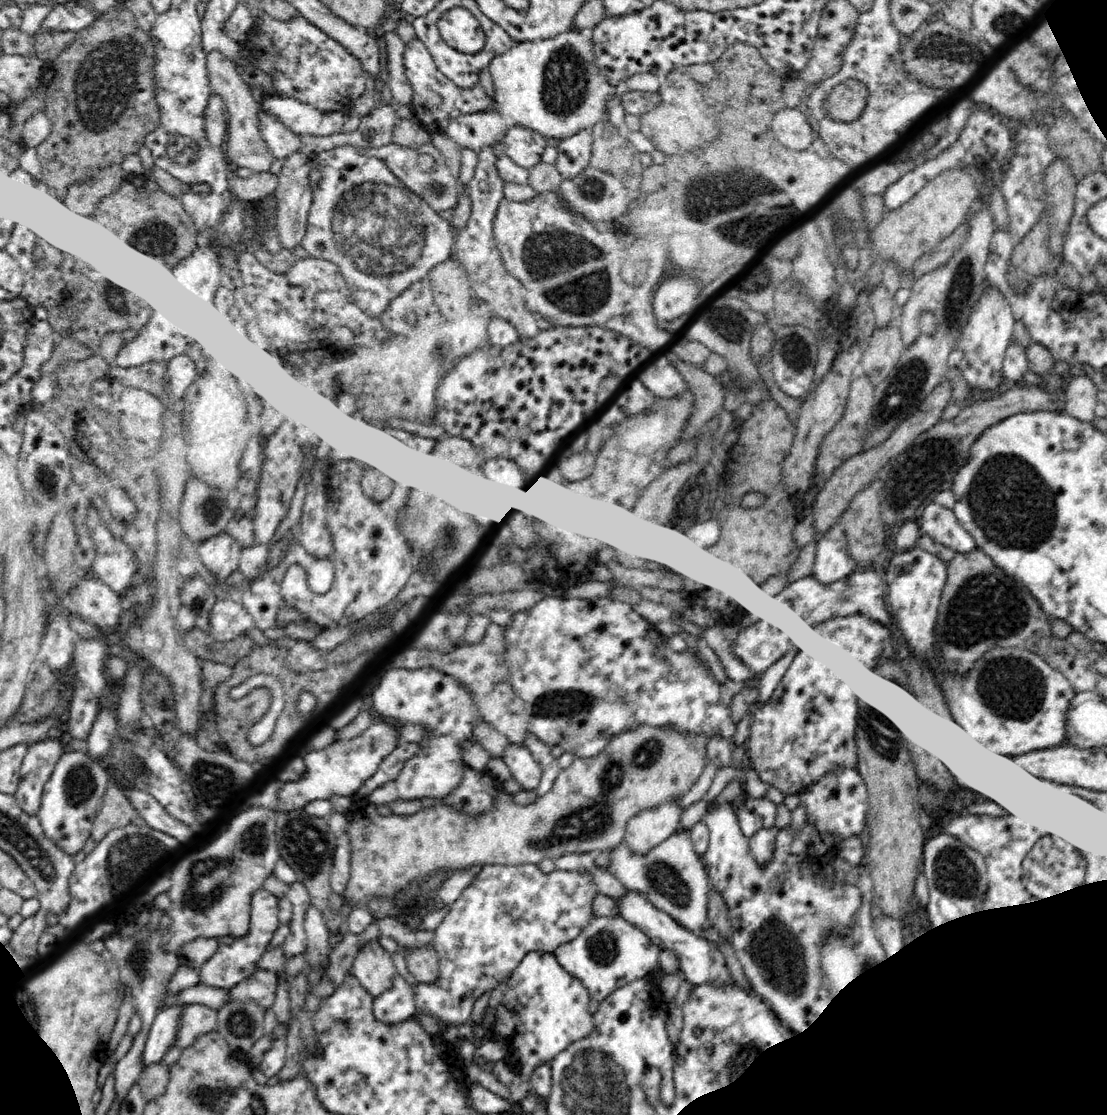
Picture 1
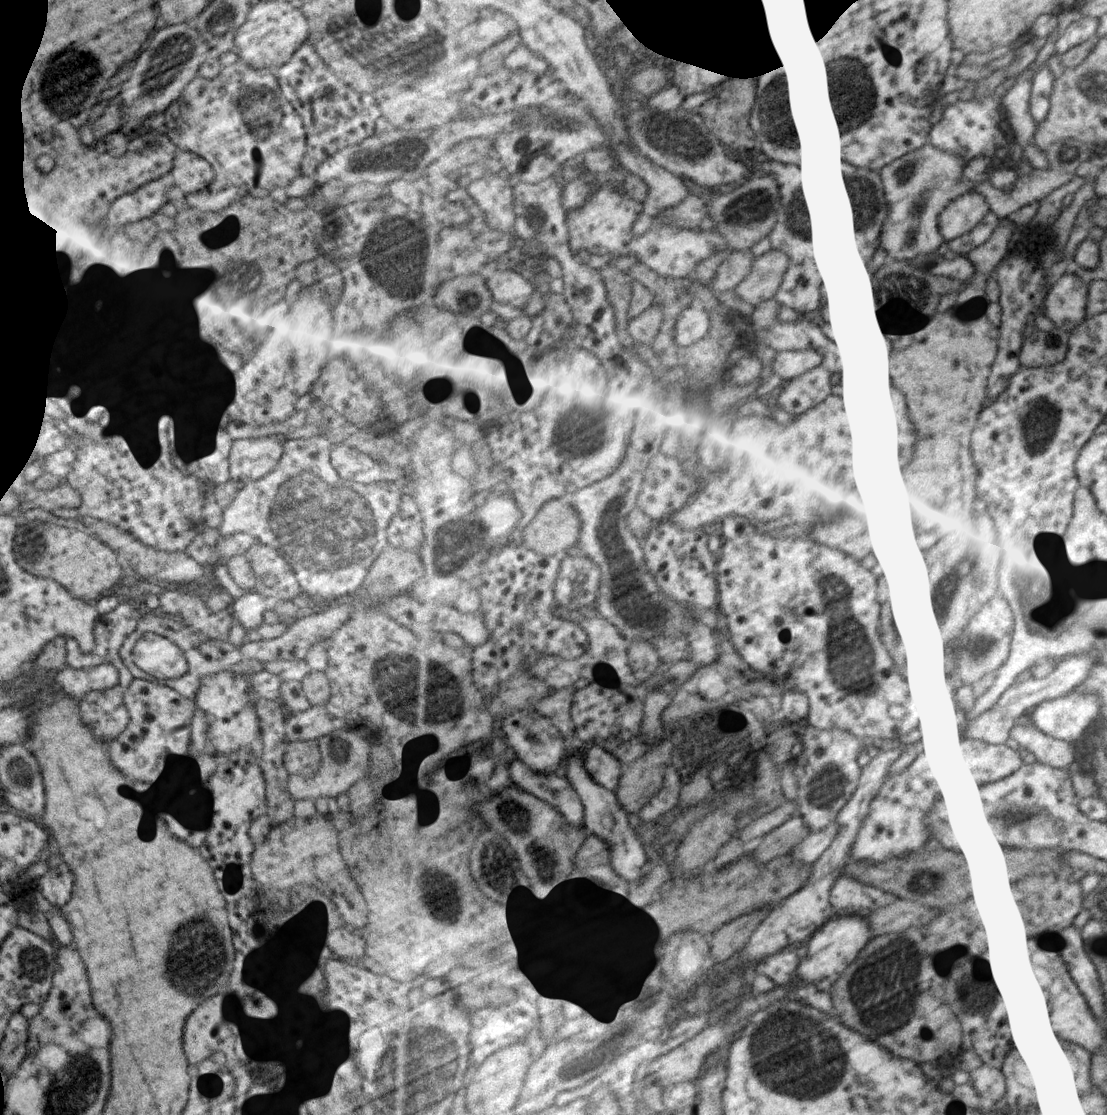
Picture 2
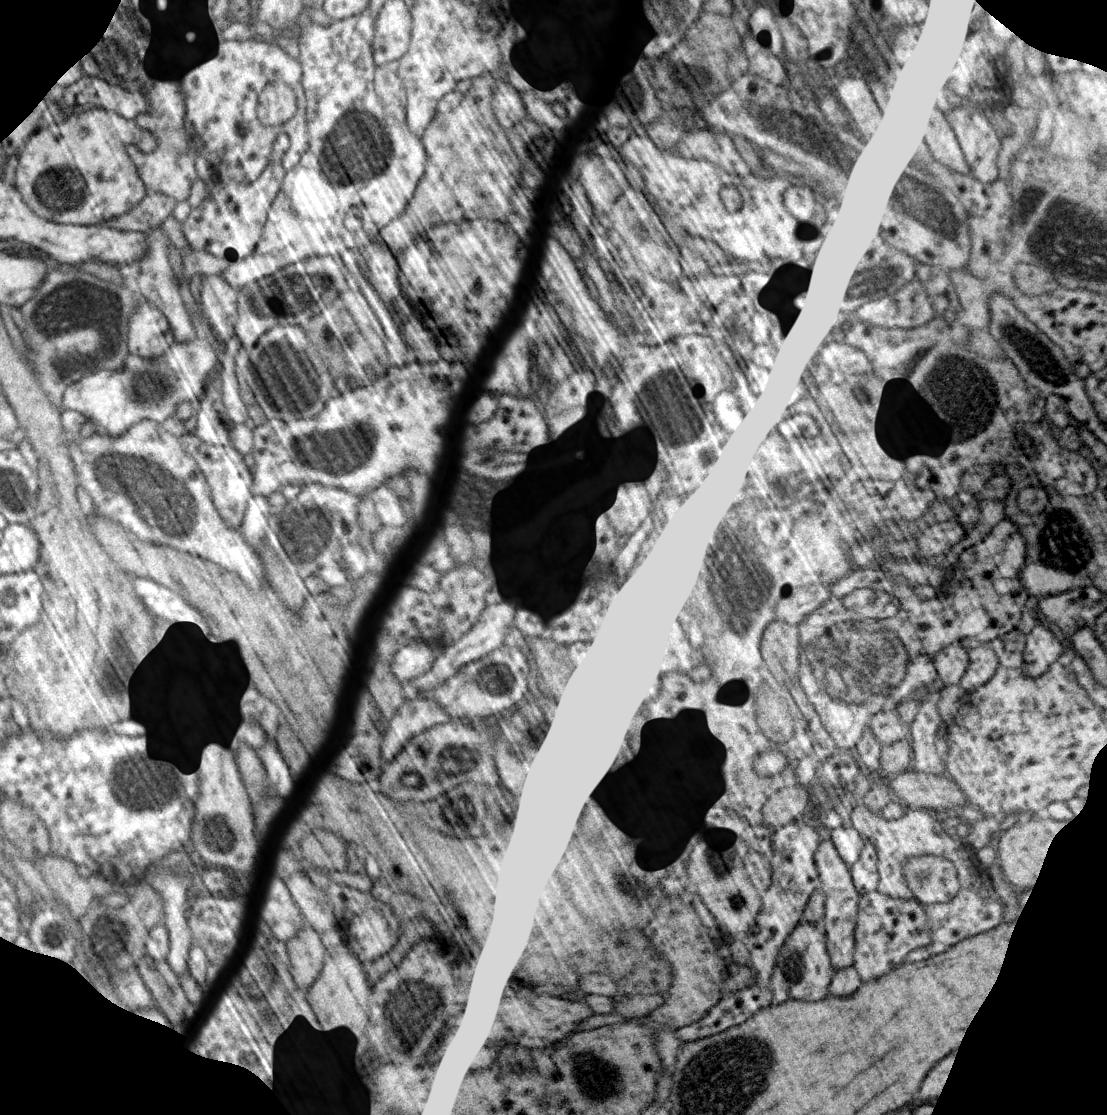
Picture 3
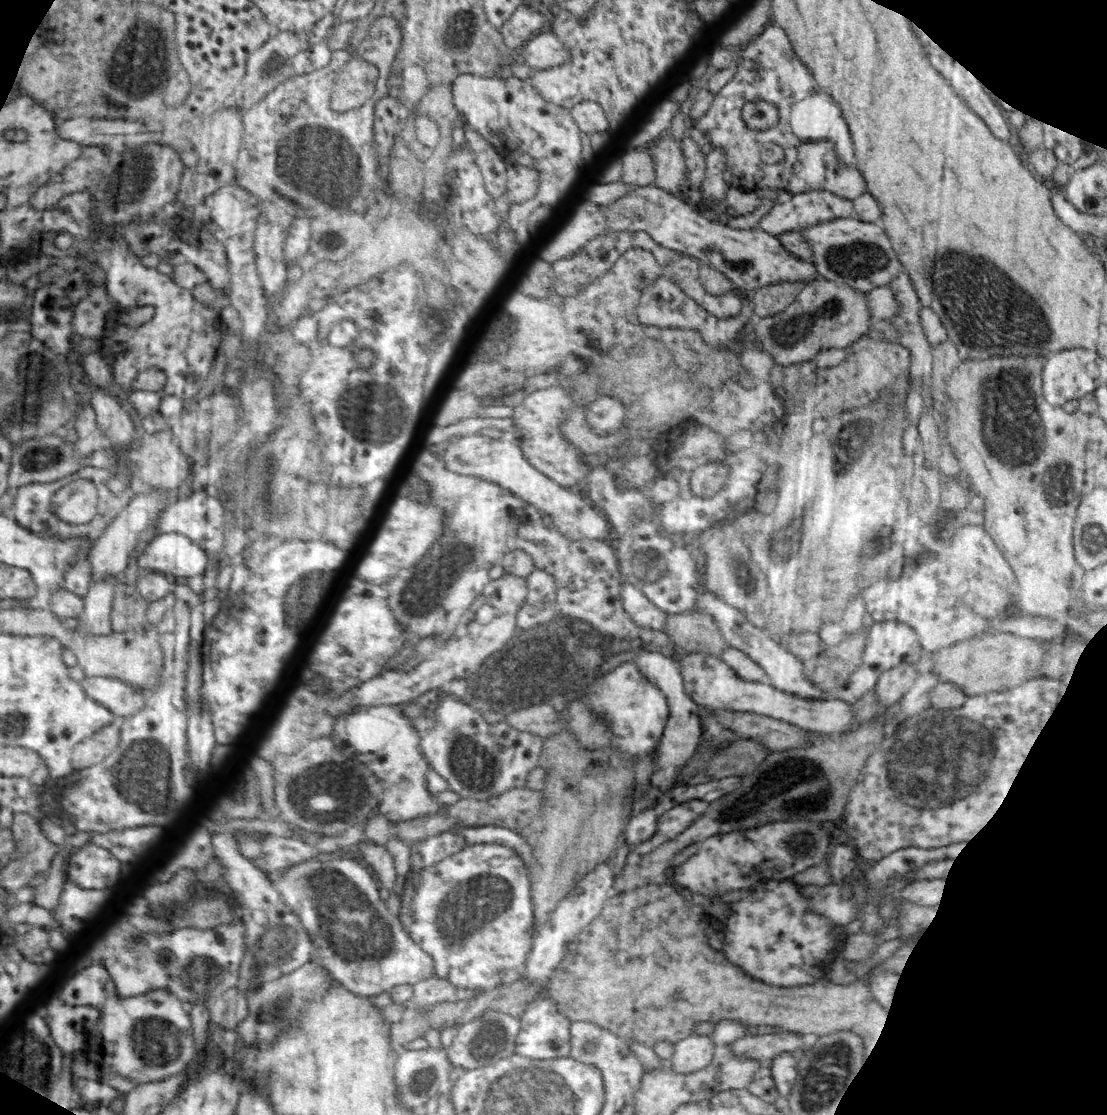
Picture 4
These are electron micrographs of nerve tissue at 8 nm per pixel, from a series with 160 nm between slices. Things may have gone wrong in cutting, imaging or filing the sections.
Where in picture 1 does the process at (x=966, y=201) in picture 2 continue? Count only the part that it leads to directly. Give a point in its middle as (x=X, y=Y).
(x=237, y=957)

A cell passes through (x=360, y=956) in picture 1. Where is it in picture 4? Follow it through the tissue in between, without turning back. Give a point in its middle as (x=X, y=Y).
(x=11, y=762)

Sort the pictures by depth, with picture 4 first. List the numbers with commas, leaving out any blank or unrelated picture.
4, 3, 2, 1

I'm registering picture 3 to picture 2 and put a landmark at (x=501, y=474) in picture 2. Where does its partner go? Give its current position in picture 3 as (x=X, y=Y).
(x=738, y=508)

